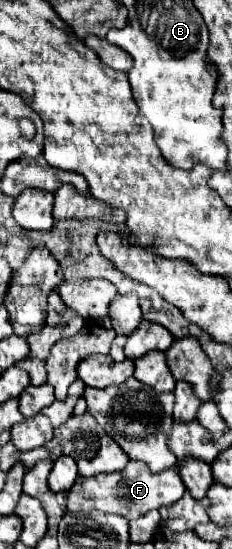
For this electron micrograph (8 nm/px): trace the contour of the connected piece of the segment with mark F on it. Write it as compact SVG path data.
M130 461L126 469L118 473L100 473L94 477L78 479L68 491L68 511L70 513L90 513L94 509L104 513L114 513L124 519L136 519L152 509L160 509L162 505L170 505L184 495L186 487L178 477L176 469L166 469L160 473L152 473L140 461Z

